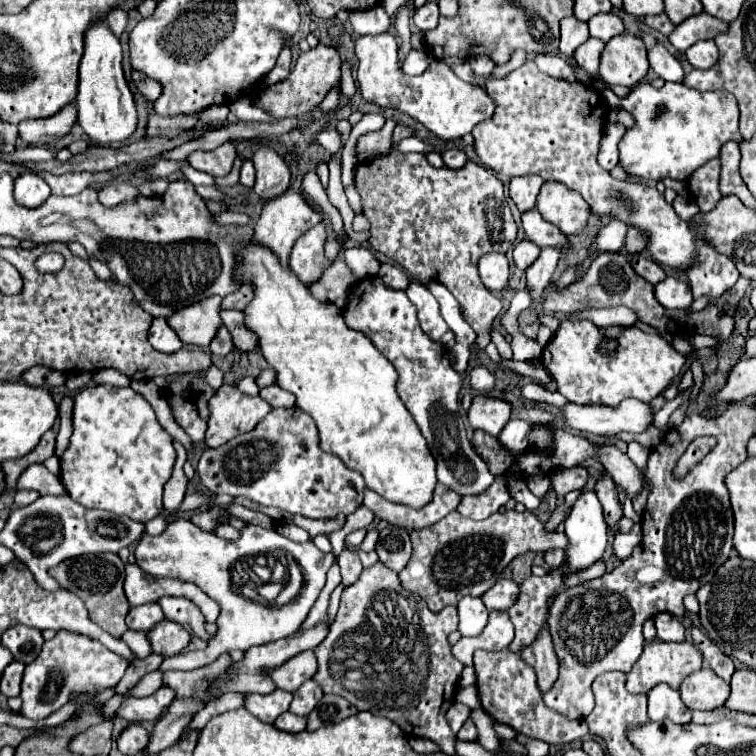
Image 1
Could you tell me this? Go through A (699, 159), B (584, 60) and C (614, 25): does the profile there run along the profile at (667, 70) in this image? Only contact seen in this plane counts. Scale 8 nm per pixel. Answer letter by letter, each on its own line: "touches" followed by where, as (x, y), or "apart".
A: touches (674, 82)
B: apart
C: apart

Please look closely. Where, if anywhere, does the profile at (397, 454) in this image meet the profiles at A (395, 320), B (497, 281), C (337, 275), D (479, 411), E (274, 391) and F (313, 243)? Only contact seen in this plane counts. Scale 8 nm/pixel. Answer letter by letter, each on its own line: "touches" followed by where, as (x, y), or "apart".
A: touches (396, 389)
B: apart
C: touches (317, 298)
D: apart
E: touches (287, 391)
F: touches (297, 276)

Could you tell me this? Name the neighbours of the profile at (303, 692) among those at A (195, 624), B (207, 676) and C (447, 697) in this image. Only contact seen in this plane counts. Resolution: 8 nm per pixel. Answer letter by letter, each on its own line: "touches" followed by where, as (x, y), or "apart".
A: apart
B: apart
C: touches (319, 685)

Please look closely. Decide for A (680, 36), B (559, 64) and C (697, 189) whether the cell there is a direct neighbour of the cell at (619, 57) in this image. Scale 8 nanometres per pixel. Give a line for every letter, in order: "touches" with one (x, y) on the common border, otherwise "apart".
A: apart
B: apart
C: apart

